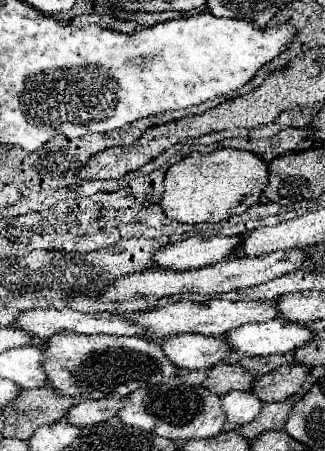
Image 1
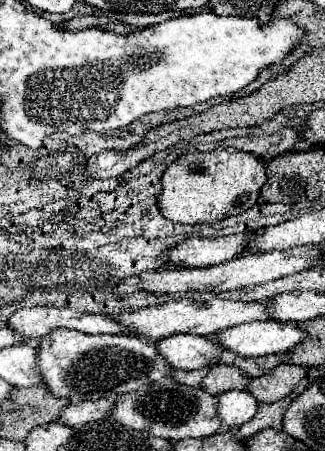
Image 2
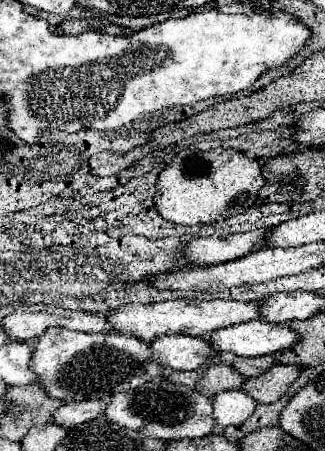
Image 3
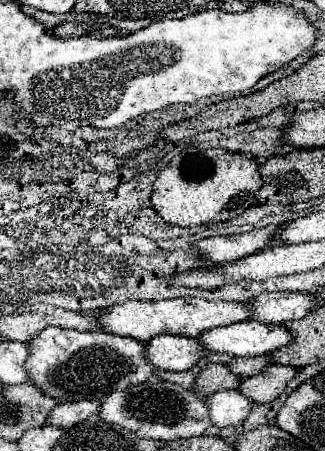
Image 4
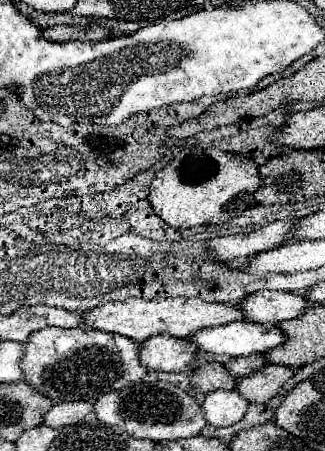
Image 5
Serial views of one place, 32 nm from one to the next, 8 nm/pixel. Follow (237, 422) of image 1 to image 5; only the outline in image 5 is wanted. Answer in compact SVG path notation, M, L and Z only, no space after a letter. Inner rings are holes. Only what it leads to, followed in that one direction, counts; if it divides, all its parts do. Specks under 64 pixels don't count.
M216 390L206 394L200 406L208 424L220 428L236 424L246 414L248 400L244 400L236 390Z

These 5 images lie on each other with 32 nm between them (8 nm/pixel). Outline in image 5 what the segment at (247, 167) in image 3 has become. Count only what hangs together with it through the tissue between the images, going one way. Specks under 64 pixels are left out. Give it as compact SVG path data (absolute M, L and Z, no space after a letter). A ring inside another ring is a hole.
M186 148L154 176L148 202L154 214L168 226L186 230L192 226L230 222L240 216L254 204L254 192L258 186L258 168L252 158L228 154L216 148Z

